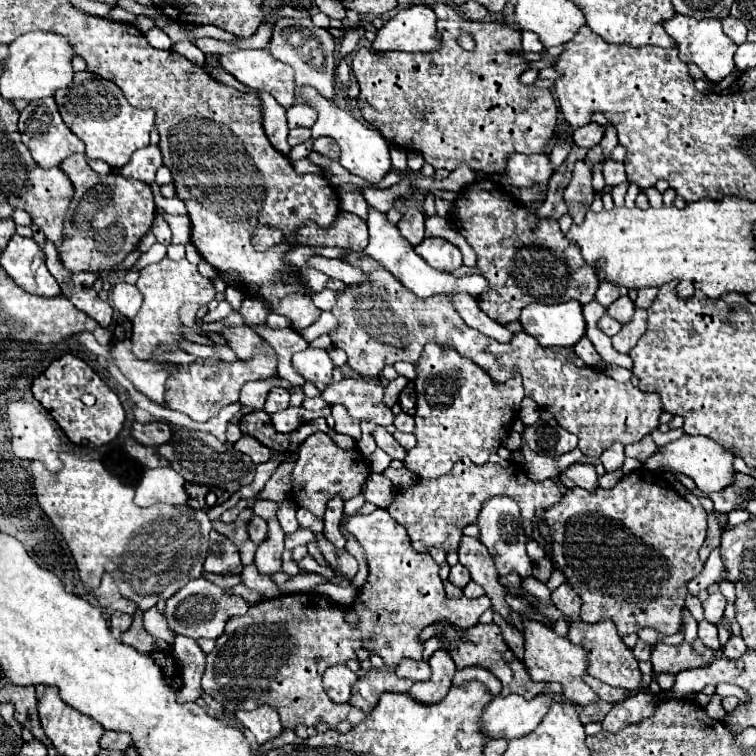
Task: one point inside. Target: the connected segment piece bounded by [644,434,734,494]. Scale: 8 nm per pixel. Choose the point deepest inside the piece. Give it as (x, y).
(707, 463)

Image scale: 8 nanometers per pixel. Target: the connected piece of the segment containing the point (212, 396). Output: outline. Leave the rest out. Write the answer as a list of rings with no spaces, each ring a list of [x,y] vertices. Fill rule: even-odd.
[[[260,350],[256,358],[244,362],[222,362],[218,366],[204,366],[204,364],[186,364],[178,366],[178,374],[168,380],[168,402],[166,406],[178,412],[188,414],[196,422],[204,422],[216,416],[224,406],[238,402],[240,388],[250,380],[262,380],[276,376],[276,354],[274,350]]]

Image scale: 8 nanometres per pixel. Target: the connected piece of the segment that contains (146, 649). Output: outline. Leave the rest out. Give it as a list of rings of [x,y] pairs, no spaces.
[[[138,610],[132,618],[134,618],[134,622],[132,622],[130,630],[122,632],[122,636],[120,636],[122,642],[134,646],[142,654],[152,654],[156,650],[156,638],[150,632],[146,632],[146,628],[142,624],[142,612]]]

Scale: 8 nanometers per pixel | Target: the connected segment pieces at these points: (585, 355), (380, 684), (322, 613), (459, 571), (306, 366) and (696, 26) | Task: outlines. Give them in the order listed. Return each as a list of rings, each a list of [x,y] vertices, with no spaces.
[[[582,336],[582,338],[574,344],[574,352],[576,352],[576,356],[578,356],[580,360],[584,360],[588,366],[600,364],[600,356],[598,356],[598,352],[594,350],[592,342],[590,342],[586,336]]]
[[[370,670],[366,676],[362,676],[356,686],[352,686],[350,704],[364,710],[366,714],[378,704],[380,694],[384,692],[402,692],[406,694],[412,686],[412,680],[398,678],[392,670]]]
[[[378,508],[372,514],[352,514],[343,525],[366,552],[366,562],[370,568],[366,584],[360,588],[354,604],[350,604],[350,608],[360,616],[358,626],[348,626],[342,614],[344,608],[332,600],[328,602],[324,596],[318,594],[278,596],[250,606],[244,616],[232,616],[226,622],[224,634],[216,640],[216,648],[206,654],[206,670],[202,676],[204,692],[214,696],[214,700],[220,702],[226,712],[254,710],[260,704],[270,704],[278,710],[284,728],[296,728],[300,724],[312,728],[320,722],[338,724],[342,720],[348,720],[348,712],[352,706],[336,704],[328,698],[322,686],[322,674],[328,666],[356,658],[358,648],[380,654],[386,666],[396,666],[402,658],[422,660],[422,642],[418,642],[418,634],[422,628],[434,624],[436,620],[448,620],[460,628],[468,628],[478,624],[482,612],[490,608],[490,600],[486,596],[474,600],[466,596],[462,596],[460,600],[448,598],[438,576],[440,566],[432,560],[430,554],[420,554],[410,546],[406,530],[396,520],[392,520],[386,510]]]
[[[456,564],[456,566],[452,566],[450,568],[450,578],[448,578],[454,586],[458,586],[458,588],[464,588],[468,582],[470,582],[470,574],[468,574],[468,570],[462,566],[462,564]]]
[[[306,348],[292,358],[292,366],[296,368],[298,374],[302,374],[308,382],[322,382],[328,384],[332,382],[332,360],[326,350],[320,348]]]
[[[676,14],[674,18],[664,22],[666,32],[676,40],[678,50],[680,50],[680,60],[686,64],[696,64],[712,82],[720,82],[722,78],[726,78],[732,70],[734,70],[734,52],[736,52],[736,44],[722,32],[722,24],[720,20],[694,20],[690,16],[682,16]]]

